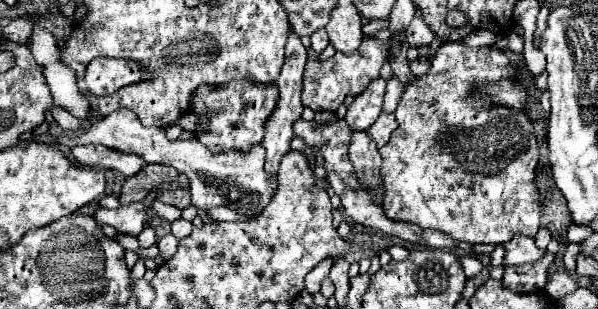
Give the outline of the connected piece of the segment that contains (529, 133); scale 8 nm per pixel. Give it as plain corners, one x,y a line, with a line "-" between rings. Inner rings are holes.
450,42
442,44
428,64
424,76
416,76
404,84
400,104
394,112
398,128
388,144
379,149
384,214
394,220
414,222
420,228
446,232
450,238
468,244
506,244
516,234
534,236
540,228
540,198
534,184
538,144
530,118
502,106
474,108
466,102
474,84
514,78
516,68
512,60
496,48
468,48
460,42

